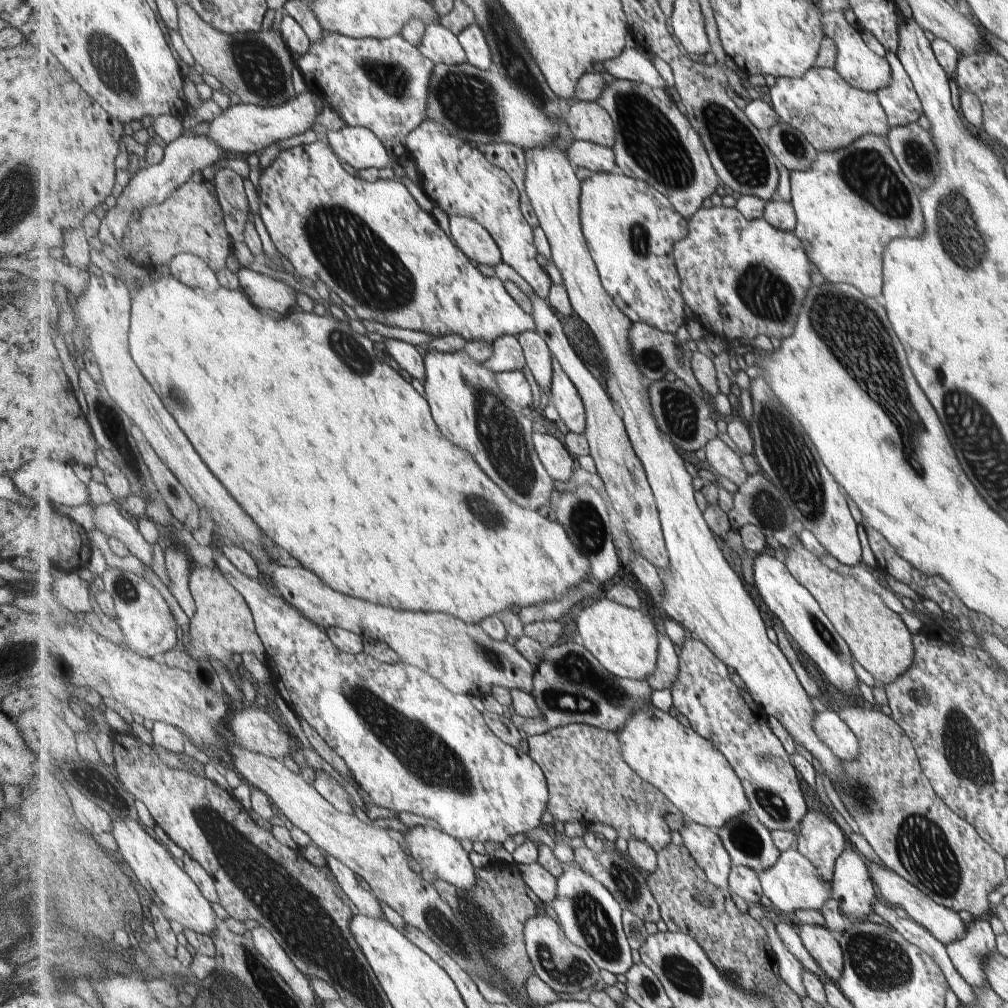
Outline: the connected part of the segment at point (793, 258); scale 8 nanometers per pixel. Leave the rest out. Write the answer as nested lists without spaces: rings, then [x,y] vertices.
[[[722,205],[713,208],[702,207],[700,210],[697,210],[697,213],[688,222],[689,233],[686,235],[686,238],[676,243],[673,254],[675,254],[676,268],[679,270],[681,278],[681,291],[683,292],[683,298],[690,315],[694,315],[710,334],[727,338],[729,342],[744,337],[752,340],[757,334],[767,337],[771,336],[771,338],[774,336],[779,340],[790,336],[794,332],[793,326],[795,326],[795,320],[799,316],[801,304],[803,304],[805,296],[807,296],[808,291],[813,286],[811,283],[811,259],[809,259],[807,251],[804,250],[804,244],[801,243],[801,240],[794,232],[778,230],[776,227],[770,226],[765,218],[748,220],[736,207],[725,208]]]

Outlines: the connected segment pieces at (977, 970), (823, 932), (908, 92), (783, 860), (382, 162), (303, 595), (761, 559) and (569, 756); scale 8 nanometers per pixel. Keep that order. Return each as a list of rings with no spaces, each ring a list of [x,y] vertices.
[[[983,916],[965,924],[964,936],[945,948],[953,969],[969,987],[989,987],[982,964],[993,951],[994,935]]]
[[[821,925],[797,926],[801,941],[823,968],[827,978],[837,983],[844,972],[844,951],[838,936]]]
[[[886,52],[883,58],[891,68],[891,84],[875,93],[880,98],[887,124],[891,128],[915,123],[919,114],[923,114],[915,88],[895,53]]]
[[[795,847],[781,853],[778,862],[773,867],[765,871],[759,871],[757,874],[759,881],[762,883],[764,896],[771,901],[773,908],[786,914],[792,914],[800,909],[816,909],[821,911],[825,900],[832,898],[832,882],[825,883],[819,870],[816,870],[816,867],[801,852],[798,852]]]
[[[345,125],[337,131],[322,130],[321,136],[342,163],[348,163],[357,171],[392,165],[387,148],[369,128]]]
[[[303,565],[270,568],[264,578],[271,580],[289,605],[319,627],[343,628],[363,638],[384,641],[400,661],[431,674],[454,694],[492,695],[497,686],[534,692],[537,667],[515,644],[494,640],[479,623],[467,623],[437,611],[407,611],[365,601],[334,590]]]
[[[761,554],[753,562],[754,585],[767,607],[779,619],[791,638],[816,665],[833,687],[848,696],[859,694],[859,678],[848,643],[821,609],[813,594],[802,586],[779,556]]]
[[[572,723],[541,735],[527,737],[529,755],[537,762],[548,779],[550,802],[548,810],[553,819],[565,822],[579,822],[586,827],[595,822],[610,825],[626,842],[643,840],[657,851],[671,845],[671,831],[665,816],[674,810],[672,803],[656,787],[647,783],[628,766],[622,754],[620,739],[615,732],[599,729],[584,723]]]

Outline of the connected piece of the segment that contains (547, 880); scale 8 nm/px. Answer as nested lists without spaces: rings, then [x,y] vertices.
[[[538,861],[530,864],[517,864],[520,874],[533,893],[545,904],[554,902],[557,897],[556,877]]]

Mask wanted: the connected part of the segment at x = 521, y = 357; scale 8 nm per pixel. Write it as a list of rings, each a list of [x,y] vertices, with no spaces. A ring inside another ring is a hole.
[[[512,335],[499,338],[494,343],[493,355],[486,361],[486,366],[495,373],[527,370],[526,357],[518,338]]]

